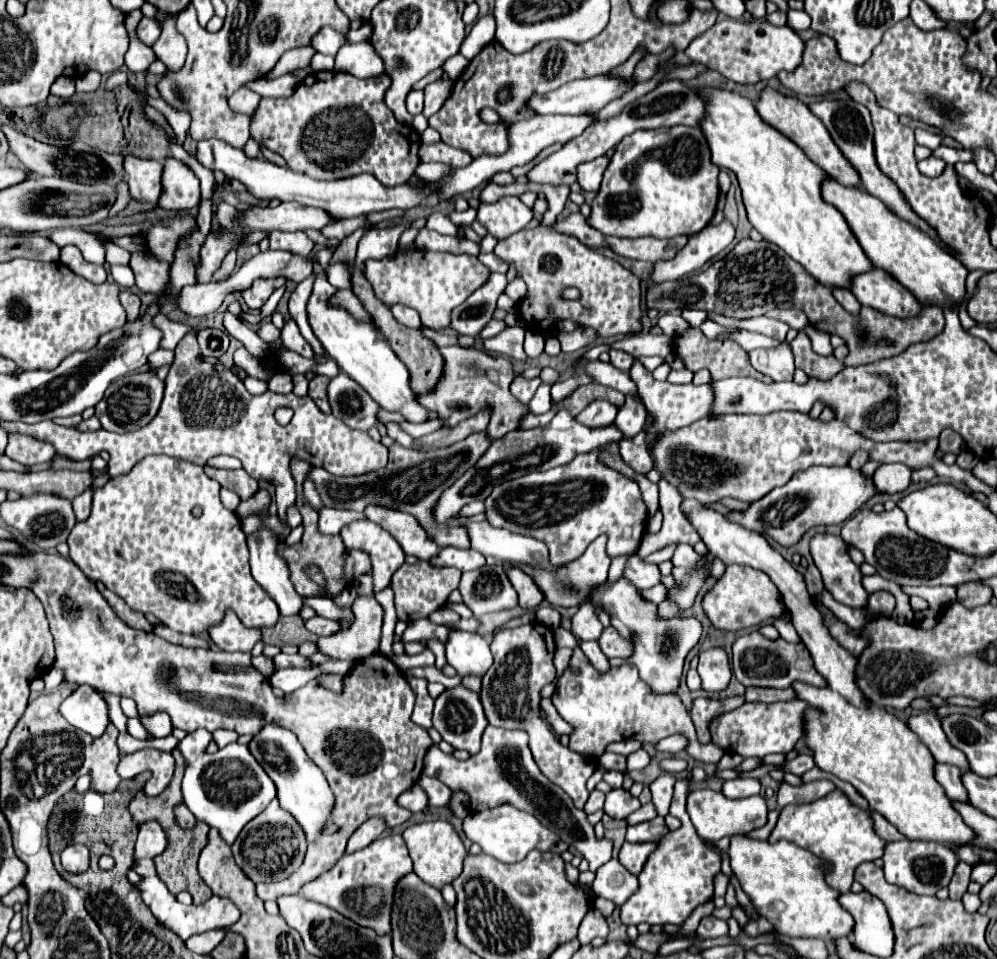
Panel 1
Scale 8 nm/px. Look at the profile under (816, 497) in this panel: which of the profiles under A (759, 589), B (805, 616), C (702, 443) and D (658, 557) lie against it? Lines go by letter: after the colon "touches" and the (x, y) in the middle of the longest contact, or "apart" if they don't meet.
A: apart
B: touches (747, 527)
C: touches (795, 474)
D: apart

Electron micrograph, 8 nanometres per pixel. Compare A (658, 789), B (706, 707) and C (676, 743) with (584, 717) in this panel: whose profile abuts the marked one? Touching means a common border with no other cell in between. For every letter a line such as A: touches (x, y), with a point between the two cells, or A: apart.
A: apart
B: touches (695, 730)
C: touches (677, 733)

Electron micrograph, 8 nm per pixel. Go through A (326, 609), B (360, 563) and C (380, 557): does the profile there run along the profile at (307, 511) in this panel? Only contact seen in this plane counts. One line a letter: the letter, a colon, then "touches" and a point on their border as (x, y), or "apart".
A: touches (318, 596)
B: touches (344, 567)
C: touches (343, 541)

